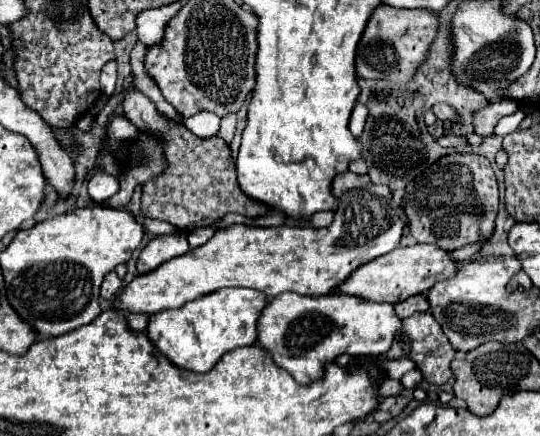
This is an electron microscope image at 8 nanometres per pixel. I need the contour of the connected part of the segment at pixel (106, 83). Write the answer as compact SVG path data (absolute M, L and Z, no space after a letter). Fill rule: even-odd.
M109 61L101 73L101 91L105 95L111 95L115 85L117 85L117 65L115 65L115 61Z

